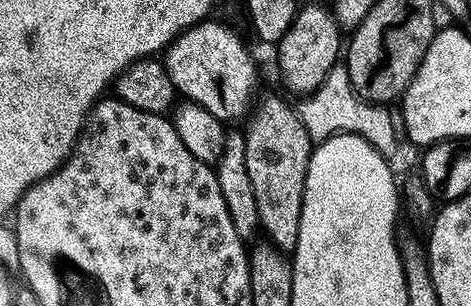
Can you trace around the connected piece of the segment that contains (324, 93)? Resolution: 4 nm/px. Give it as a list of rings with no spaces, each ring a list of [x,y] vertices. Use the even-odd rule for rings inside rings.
[[[337,63],[333,66],[319,88],[312,94],[307,94],[301,101],[303,102],[298,105],[298,112],[314,143],[322,142],[338,133],[358,134],[366,137],[367,142],[384,157],[395,158],[400,135],[393,125],[393,112],[387,106],[372,105],[361,100],[352,89],[345,64]]]

